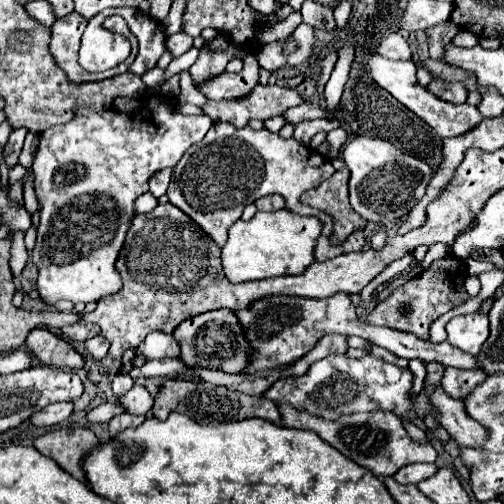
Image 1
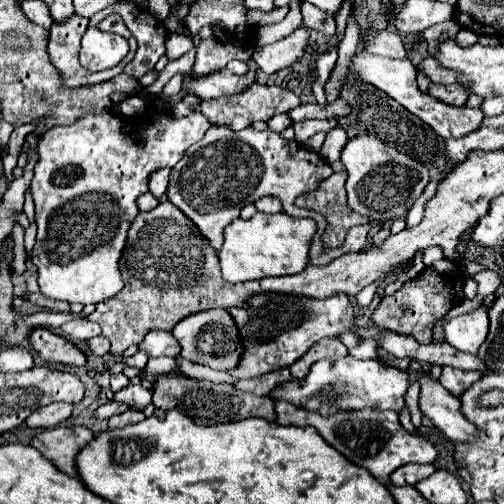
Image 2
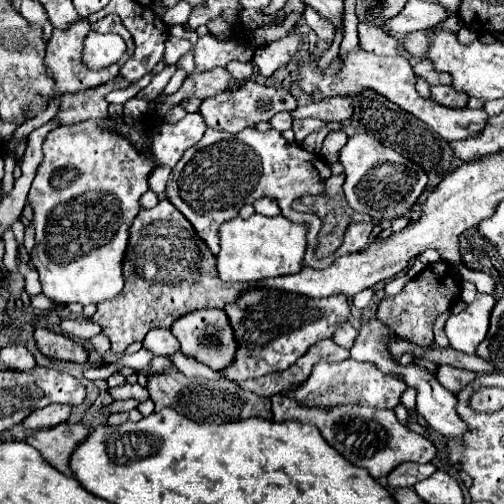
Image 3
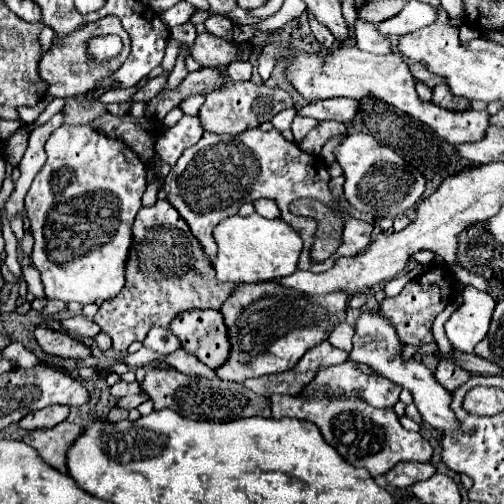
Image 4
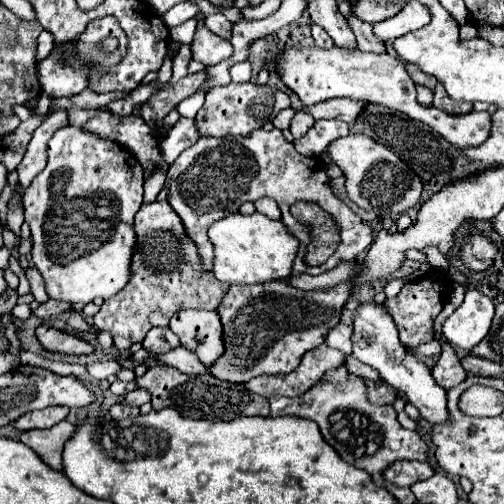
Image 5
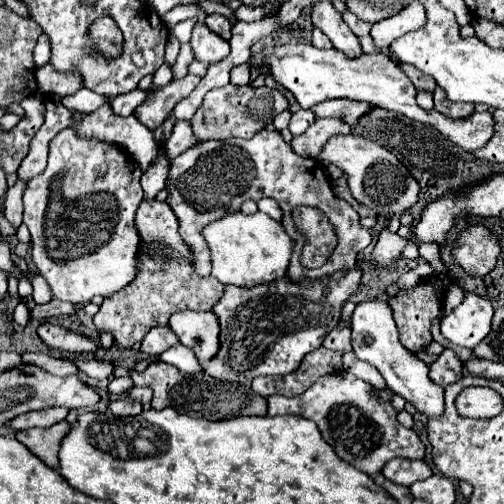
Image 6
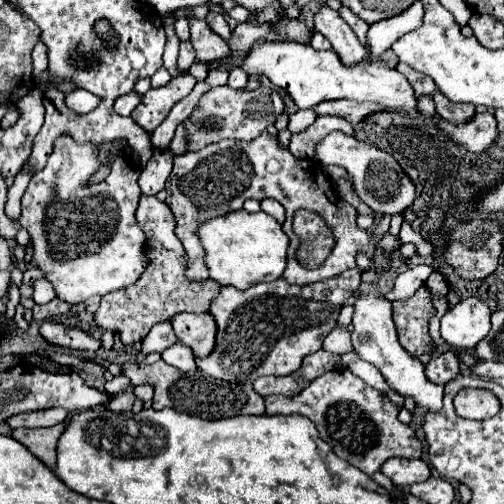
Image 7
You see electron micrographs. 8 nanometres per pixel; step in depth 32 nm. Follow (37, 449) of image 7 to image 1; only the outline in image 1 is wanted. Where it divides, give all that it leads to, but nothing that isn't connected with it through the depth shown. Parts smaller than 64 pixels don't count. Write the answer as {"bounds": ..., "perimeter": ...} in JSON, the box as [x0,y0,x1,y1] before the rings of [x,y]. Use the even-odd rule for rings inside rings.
{"bounds":[34,428,100,484],"perimeter":[[[62,428],[36,438],[34,446],[44,456],[56,460],[68,474],[88,484],[82,462],[88,450],[96,450],[100,446],[100,440],[90,428]]]}

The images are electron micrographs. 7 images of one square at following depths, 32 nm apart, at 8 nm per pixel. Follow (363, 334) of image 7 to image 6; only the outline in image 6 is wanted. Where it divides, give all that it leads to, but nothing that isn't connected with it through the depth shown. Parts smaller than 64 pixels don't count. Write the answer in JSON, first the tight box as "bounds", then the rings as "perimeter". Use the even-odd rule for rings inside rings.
{"bounds":[352,298,444,418],"perimeter":[[[372,298],[356,306],[352,314],[352,348],[356,358],[372,364],[382,374],[388,388],[412,402],[418,412],[428,418],[440,418],[444,414],[444,388],[432,384],[428,376],[428,366],[400,344],[398,328],[394,324],[388,302],[378,302]]]}

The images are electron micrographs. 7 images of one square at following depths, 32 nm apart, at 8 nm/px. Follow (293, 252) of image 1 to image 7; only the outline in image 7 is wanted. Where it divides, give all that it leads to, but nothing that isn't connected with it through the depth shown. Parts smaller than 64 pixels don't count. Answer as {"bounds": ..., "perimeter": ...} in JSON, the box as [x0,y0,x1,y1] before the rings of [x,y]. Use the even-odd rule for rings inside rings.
{"bounds":[198,210,288,290],"perimeter":[[[244,210],[224,214],[198,228],[200,240],[206,248],[206,264],[210,278],[222,286],[234,286],[238,290],[250,288],[260,282],[274,282],[284,274],[288,262],[288,236],[282,226],[268,214],[248,214]]]}

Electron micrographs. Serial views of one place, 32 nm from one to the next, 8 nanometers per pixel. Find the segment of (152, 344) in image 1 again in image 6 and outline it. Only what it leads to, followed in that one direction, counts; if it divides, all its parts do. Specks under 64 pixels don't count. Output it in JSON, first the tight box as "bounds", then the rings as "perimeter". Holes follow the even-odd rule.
{"bounds":[142,326,179,354],"perimeter":[[[156,326],[142,340],[144,354],[162,354],[170,347],[179,343],[178,337],[171,331],[170,326]]]}

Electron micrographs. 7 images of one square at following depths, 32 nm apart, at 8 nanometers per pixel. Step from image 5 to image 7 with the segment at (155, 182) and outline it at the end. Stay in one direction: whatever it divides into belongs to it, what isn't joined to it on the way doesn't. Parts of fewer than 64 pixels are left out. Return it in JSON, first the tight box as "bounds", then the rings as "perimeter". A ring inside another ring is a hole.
{"bounds":[138,148,172,196],"perimeter":[[[156,148],[152,160],[142,168],[140,178],[138,178],[138,184],[140,184],[142,192],[148,194],[148,196],[152,196],[152,194],[156,196],[164,188],[170,170],[172,170],[172,154],[170,154],[170,150]]]}

